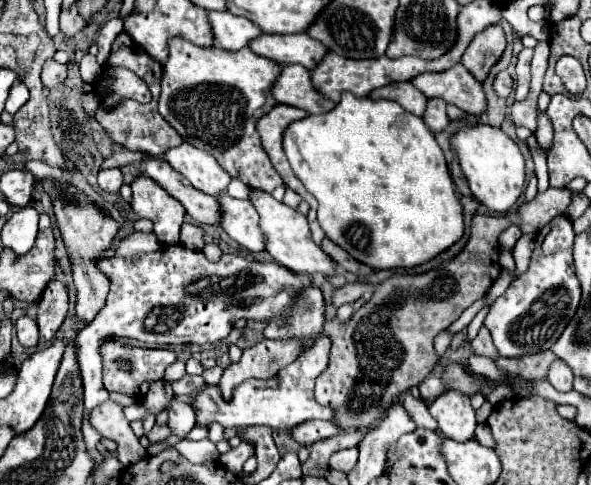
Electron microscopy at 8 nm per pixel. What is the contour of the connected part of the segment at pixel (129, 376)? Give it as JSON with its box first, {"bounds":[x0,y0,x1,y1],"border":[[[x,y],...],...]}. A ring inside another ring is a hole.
{"bounds":[102,341,176,399],"border":[[[108,341],[102,345],[102,357],[104,357],[104,387],[112,393],[124,393],[136,399],[144,399],[150,383],[164,379],[164,371],[168,365],[176,361],[176,353],[168,349],[138,349],[124,345],[120,341]]]}

